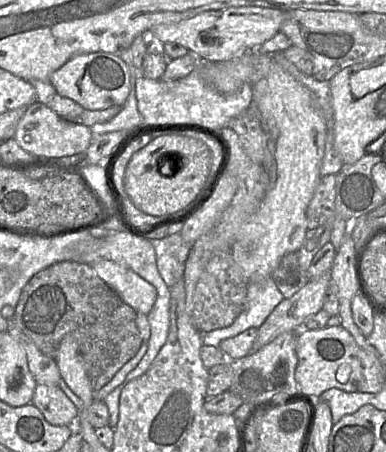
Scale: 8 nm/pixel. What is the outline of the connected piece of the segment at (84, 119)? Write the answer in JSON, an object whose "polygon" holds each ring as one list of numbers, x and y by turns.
{"polygon":[[58,93,52,97,46,106,66,121,87,127,108,122,121,110,121,106,114,106,103,110,85,109,75,101,61,96]]}

